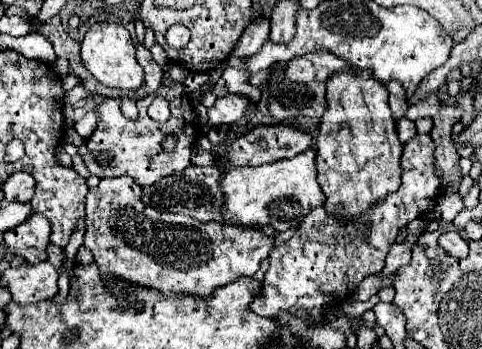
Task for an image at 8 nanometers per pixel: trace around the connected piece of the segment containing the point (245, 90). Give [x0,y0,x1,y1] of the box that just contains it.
[222,68,260,102]

